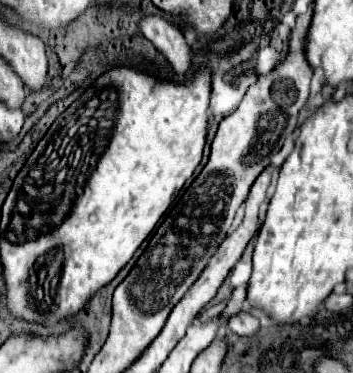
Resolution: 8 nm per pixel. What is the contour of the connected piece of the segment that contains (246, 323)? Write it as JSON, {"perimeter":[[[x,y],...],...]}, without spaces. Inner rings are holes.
{"perimeter":[[[237,314],[229,318],[229,330],[239,336],[253,336],[259,330],[259,320],[253,314]]]}

